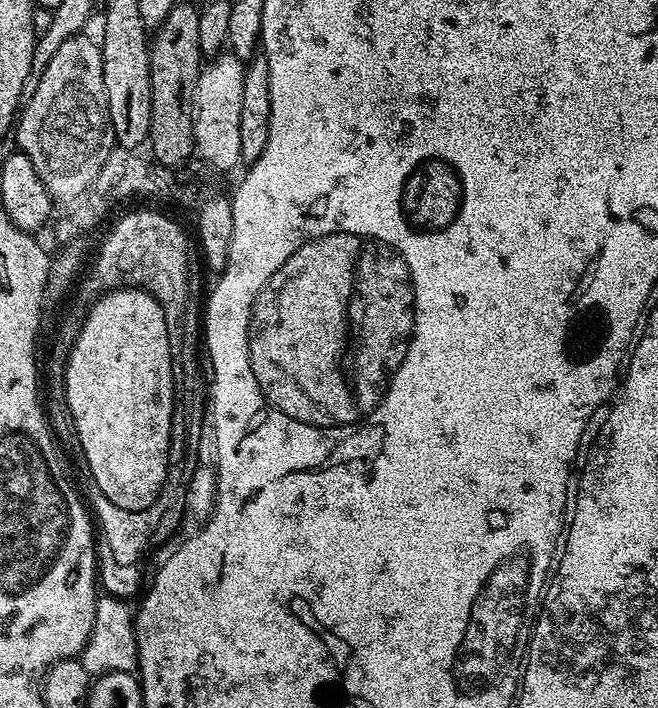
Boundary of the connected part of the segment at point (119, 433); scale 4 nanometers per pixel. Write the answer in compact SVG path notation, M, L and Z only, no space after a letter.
M121 286L113 288L111 291L105 292L98 300L87 309L87 316L84 319L84 324L81 326L80 333L77 336L77 340L73 343L71 352L68 353L68 362L64 365L64 401L68 403L68 410L73 414L74 426L77 428L78 439L82 444L82 450L85 451L86 461L90 464L90 471L94 474L94 482L98 484L98 490L102 490L102 494L106 494L106 498L110 498L110 502L114 502L114 506L122 506L122 510L130 510L131 512L137 512L138 510L146 510L154 503L155 500L160 497L160 491L162 486L166 482L168 477L168 457L173 451L174 439L172 437L172 404L173 404L173 385L172 385L172 366L171 366L171 354L170 354L170 342L168 341L167 332L167 318L163 314L163 309L160 306L160 302L154 299L150 293L145 292L143 288Z

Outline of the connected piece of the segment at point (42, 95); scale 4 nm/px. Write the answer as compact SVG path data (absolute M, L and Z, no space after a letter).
M88 34L71 36L66 42L62 42L62 46L58 46L58 50L54 50L54 58L50 58L46 70L35 83L36 89L33 92L31 89L14 125L15 147L24 152L30 162L34 162L34 170L38 170L38 176L42 178L53 201L68 204L79 199L97 180L106 158L110 158L116 144L106 102L106 86L102 82L102 54L99 43L93 37L91 40Z

